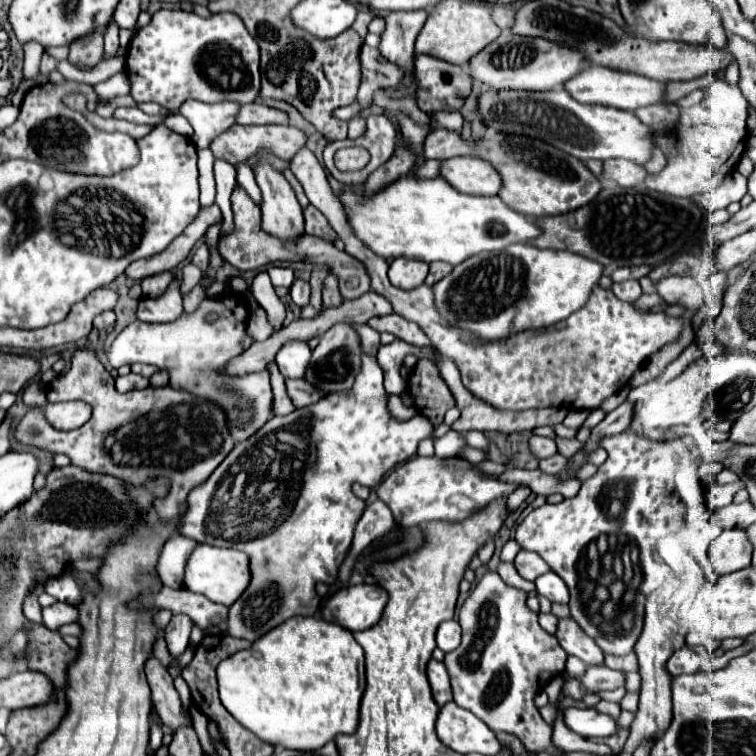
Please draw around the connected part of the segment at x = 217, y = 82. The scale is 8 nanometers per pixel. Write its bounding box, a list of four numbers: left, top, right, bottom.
[127,9,259,109]

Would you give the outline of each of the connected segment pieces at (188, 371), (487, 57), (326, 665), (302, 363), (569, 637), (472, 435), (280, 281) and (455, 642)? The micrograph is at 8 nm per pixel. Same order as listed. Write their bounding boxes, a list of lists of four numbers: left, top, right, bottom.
[[107,291,273,443],[467,31,585,91],[217,617,366,751],[277,341,311,379],[555,619,603,665],[461,431,489,449],[267,267,293,287],[437,621,461,651]]

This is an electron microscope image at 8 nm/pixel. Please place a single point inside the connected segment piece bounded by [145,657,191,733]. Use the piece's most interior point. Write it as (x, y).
(166, 699)

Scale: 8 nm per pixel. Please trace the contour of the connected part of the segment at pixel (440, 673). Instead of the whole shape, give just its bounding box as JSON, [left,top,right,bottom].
[427,659,453,707]

